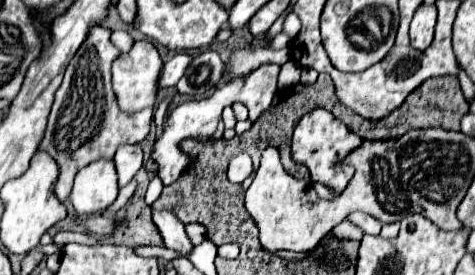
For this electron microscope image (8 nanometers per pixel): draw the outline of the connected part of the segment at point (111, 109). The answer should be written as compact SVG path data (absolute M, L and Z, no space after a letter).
M93 27L87 41L75 53L73 61L69 63L69 67L65 71L65 79L55 93L55 103L53 103L53 109L51 109L51 115L49 115L49 121L47 121L45 135L43 135L41 145L39 145L39 151L47 151L59 165L59 177L57 177L57 183L55 183L53 191L55 191L55 197L69 207L69 217L71 217L69 191L71 191L71 185L73 185L73 173L77 173L77 169L81 169L81 167L85 167L91 161L97 161L101 157L113 159L117 147L123 145L123 143L141 143L147 137L149 127L151 127L153 109L145 109L141 113L125 113L117 105L117 97L115 97L113 87L111 87L111 67L113 67L113 61L121 53L109 41L109 35L111 35L111 31L107 27Z

